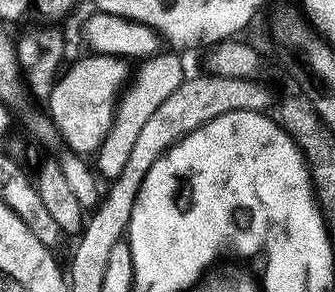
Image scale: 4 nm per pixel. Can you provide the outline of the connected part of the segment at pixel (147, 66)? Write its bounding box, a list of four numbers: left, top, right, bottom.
[95,51,187,181]

